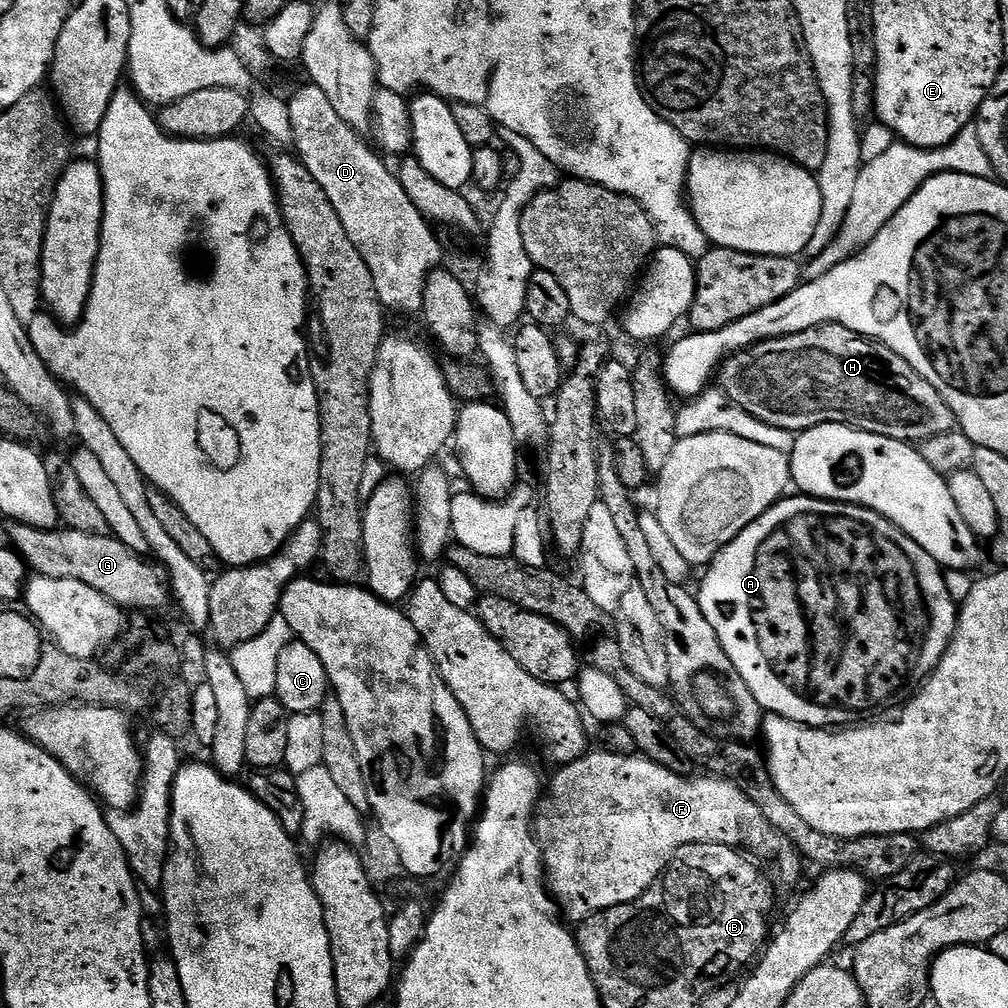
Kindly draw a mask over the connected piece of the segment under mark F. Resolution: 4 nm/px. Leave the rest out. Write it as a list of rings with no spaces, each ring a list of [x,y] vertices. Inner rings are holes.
[[[603,750],[589,751],[582,758],[563,765],[557,772],[560,773],[553,778],[552,785],[549,788],[547,785],[546,795],[536,805],[534,835],[536,843],[540,846],[540,856],[544,860],[546,887],[553,901],[558,905],[559,911],[562,913],[565,921],[579,922],[590,918],[596,912],[634,902],[639,896],[648,892],[650,885],[671,864],[672,859],[676,856],[676,852],[682,850],[682,846],[690,846],[691,844],[730,844],[733,846],[745,844],[749,848],[749,850],[747,849],[749,853],[757,852],[758,855],[765,856],[768,860],[773,860],[780,867],[786,879],[792,880],[800,872],[802,857],[797,852],[796,847],[778,830],[774,830],[774,826],[770,826],[770,822],[766,822],[762,810],[758,810],[758,806],[754,806],[754,802],[750,802],[750,798],[746,798],[746,794],[737,784],[731,784],[728,780],[717,780],[707,774],[700,774],[697,780],[692,780],[693,777],[691,775],[680,776],[677,772],[666,770],[642,755],[619,756],[618,754],[610,754]]]

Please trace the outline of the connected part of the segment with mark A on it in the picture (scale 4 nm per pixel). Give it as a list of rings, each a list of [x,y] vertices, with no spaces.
[[[803,494],[781,498],[766,514],[762,514],[742,534],[738,534],[723,548],[712,563],[707,565],[704,581],[700,584],[698,599],[700,609],[714,626],[722,650],[734,662],[734,670],[742,674],[742,682],[750,686],[750,694],[760,704],[765,713],[781,716],[790,722],[805,724],[811,728],[839,729],[841,726],[856,726],[871,712],[880,712],[883,708],[895,709],[903,706],[916,695],[924,681],[932,675],[938,662],[944,657],[948,643],[956,633],[958,604],[952,600],[944,582],[945,569],[914,538],[910,538],[894,526],[882,514],[857,504],[839,504],[836,500],[820,500],[816,496]]]

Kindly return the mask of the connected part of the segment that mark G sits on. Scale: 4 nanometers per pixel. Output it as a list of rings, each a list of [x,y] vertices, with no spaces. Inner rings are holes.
[[[16,524],[13,529],[10,540],[15,551],[19,552],[20,559],[37,576],[86,582],[86,586],[98,590],[122,610],[164,608],[168,600],[170,604],[170,584],[165,573],[151,559],[122,546],[122,542],[118,542],[111,534],[95,536],[82,534],[82,530],[73,528],[53,530],[31,528],[25,524]]]

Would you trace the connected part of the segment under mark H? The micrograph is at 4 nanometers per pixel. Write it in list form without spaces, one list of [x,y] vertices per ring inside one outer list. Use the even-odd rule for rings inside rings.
[[[820,324],[818,327],[805,332],[790,334],[789,336],[776,336],[772,340],[763,340],[761,344],[755,344],[746,350],[736,352],[720,365],[718,387],[721,392],[727,394],[733,404],[746,410],[746,414],[758,418],[758,422],[766,422],[770,426],[781,428],[793,434],[805,432],[808,428],[816,428],[819,424],[845,424],[851,428],[866,429],[870,434],[878,434],[886,438],[919,442],[934,438],[938,434],[946,434],[957,427],[956,416],[950,410],[950,406],[946,406],[942,394],[938,394],[938,390],[934,390],[934,386],[930,386],[930,382],[926,382],[926,378],[922,378],[922,374],[918,374],[918,370],[914,370],[914,366],[910,366],[910,362],[906,362],[906,358],[894,354],[894,350],[890,350],[885,344],[873,342],[869,337],[860,336],[854,330],[841,324]]]

